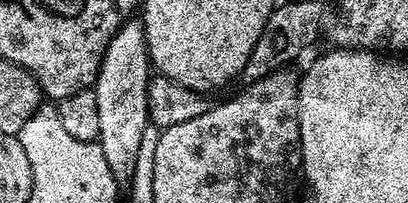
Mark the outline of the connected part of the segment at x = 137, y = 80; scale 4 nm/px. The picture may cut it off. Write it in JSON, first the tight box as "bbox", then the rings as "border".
{"bbox":[94,17,153,185],"border":[[[136,17],[129,18],[110,41],[94,84],[98,97],[98,142],[118,185],[131,184],[138,174],[138,164],[144,150],[144,135],[150,129],[148,81],[153,74],[143,22]]]}

